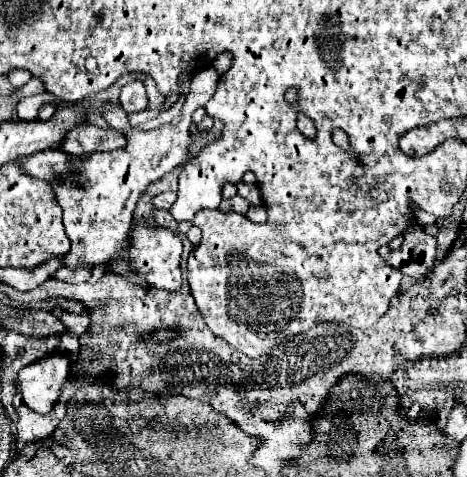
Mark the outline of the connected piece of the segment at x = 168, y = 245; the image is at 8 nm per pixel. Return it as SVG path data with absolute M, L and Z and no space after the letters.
M137 225L133 231L133 247L131 247L131 269L139 271L145 277L147 285L159 287L159 289L179 289L181 287L181 269L179 269L179 259L181 259L183 245L179 237L173 231L167 229L147 229L143 225Z

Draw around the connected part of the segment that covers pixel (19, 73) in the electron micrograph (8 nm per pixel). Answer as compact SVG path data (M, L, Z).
M13 69L13 71L9 71L9 81L11 81L11 85L13 87L23 87L29 79L31 79L31 75L29 75L29 71L23 71L23 69Z

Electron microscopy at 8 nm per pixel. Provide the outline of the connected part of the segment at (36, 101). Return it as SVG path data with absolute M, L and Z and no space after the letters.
M41 93L41 95L33 95L33 97L25 97L16 105L16 112L19 115L19 119L25 119L25 121L33 121L37 117L37 111L43 103L49 103L49 101L55 101L57 97L51 95L51 93Z

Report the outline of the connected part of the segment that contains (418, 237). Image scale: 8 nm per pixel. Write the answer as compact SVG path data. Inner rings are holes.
M415 225L403 233L403 239L405 239L403 245L391 251L391 255L384 258L384 261L413 279L425 277L437 261L435 259L435 249L437 249L435 237L427 235L421 225Z

